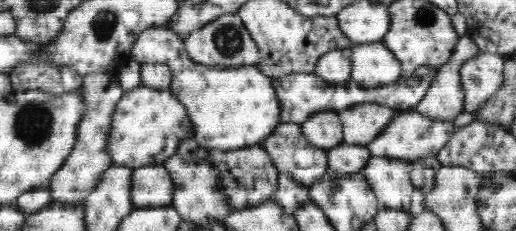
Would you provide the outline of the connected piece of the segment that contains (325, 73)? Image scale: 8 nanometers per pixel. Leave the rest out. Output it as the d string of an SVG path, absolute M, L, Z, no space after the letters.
M351 47L324 53L319 57L319 61L315 65L315 74L331 85L345 85L351 80L351 73Z

